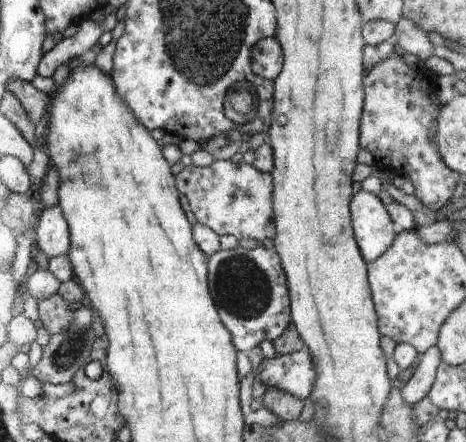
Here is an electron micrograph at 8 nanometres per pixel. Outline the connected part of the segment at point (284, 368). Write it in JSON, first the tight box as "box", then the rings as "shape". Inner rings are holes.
{"box":[260,350,316,401],"shape":[[[306,350],[276,355],[264,362],[260,380],[269,388],[278,388],[304,401],[315,389],[316,370],[310,352]]]}

